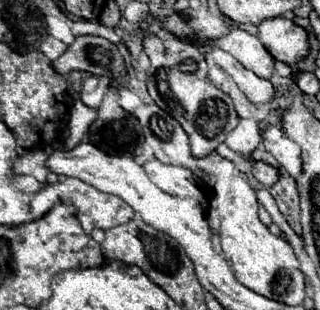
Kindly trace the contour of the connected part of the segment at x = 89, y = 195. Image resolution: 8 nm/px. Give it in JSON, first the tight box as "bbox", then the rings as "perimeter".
{"bbox":[24,178,134,234],"perimeter":[[[62,178],[56,184],[50,184],[50,186],[44,184],[36,194],[30,196],[28,206],[24,208],[24,222],[32,222],[32,220],[42,218],[44,214],[48,214],[54,208],[56,202],[70,204],[74,208],[74,212],[76,212],[76,216],[80,220],[80,226],[82,226],[82,230],[86,234],[92,234],[92,230],[96,230],[96,228],[110,230],[110,228],[114,228],[118,224],[126,224],[134,216],[132,208],[126,202],[122,202],[120,198],[116,198],[112,194],[106,194],[106,192],[100,192],[94,186],[90,186],[90,184],[86,184],[86,182],[78,180],[78,178]]]}

